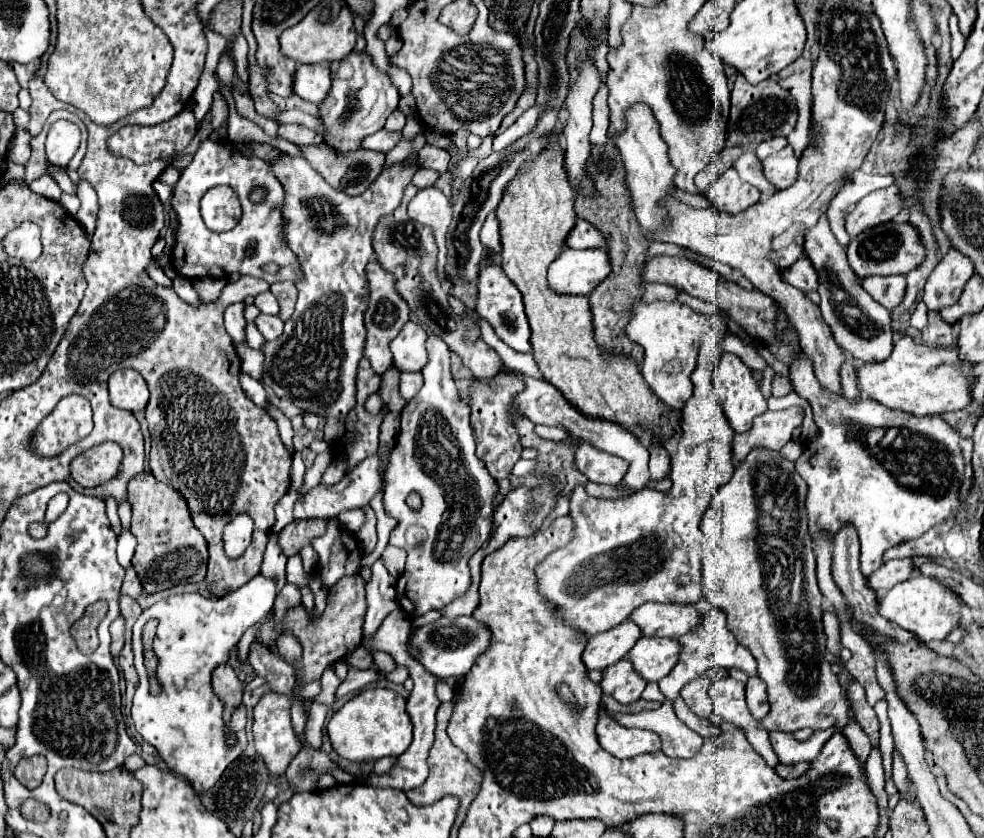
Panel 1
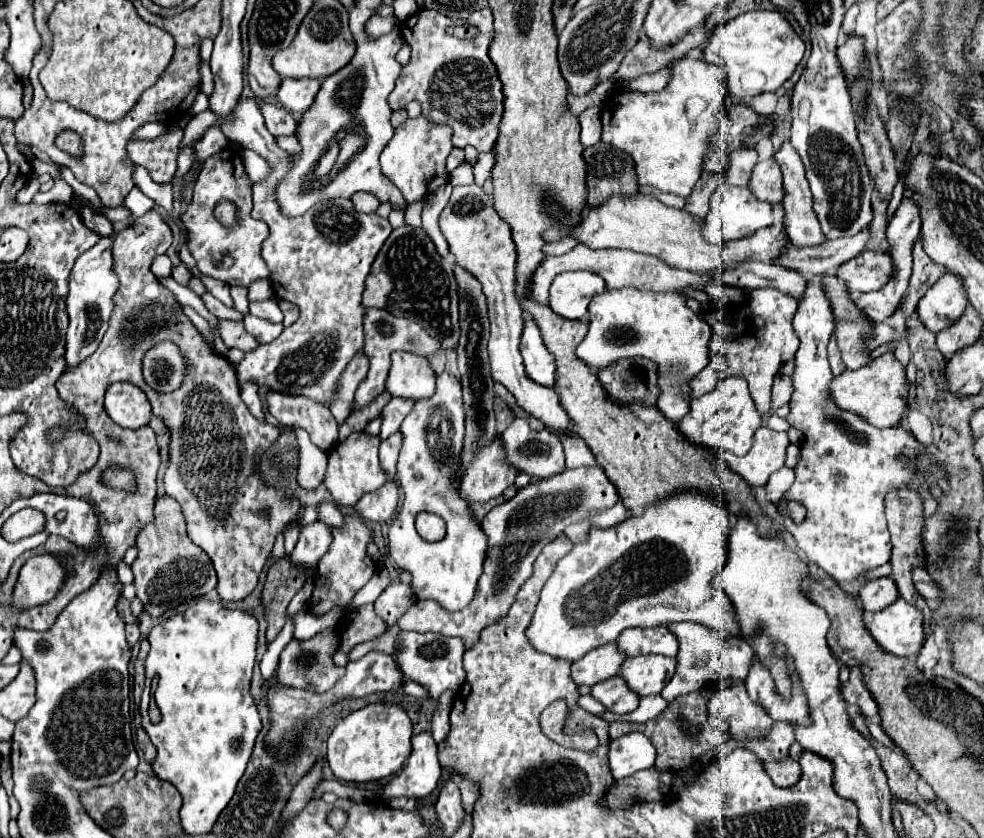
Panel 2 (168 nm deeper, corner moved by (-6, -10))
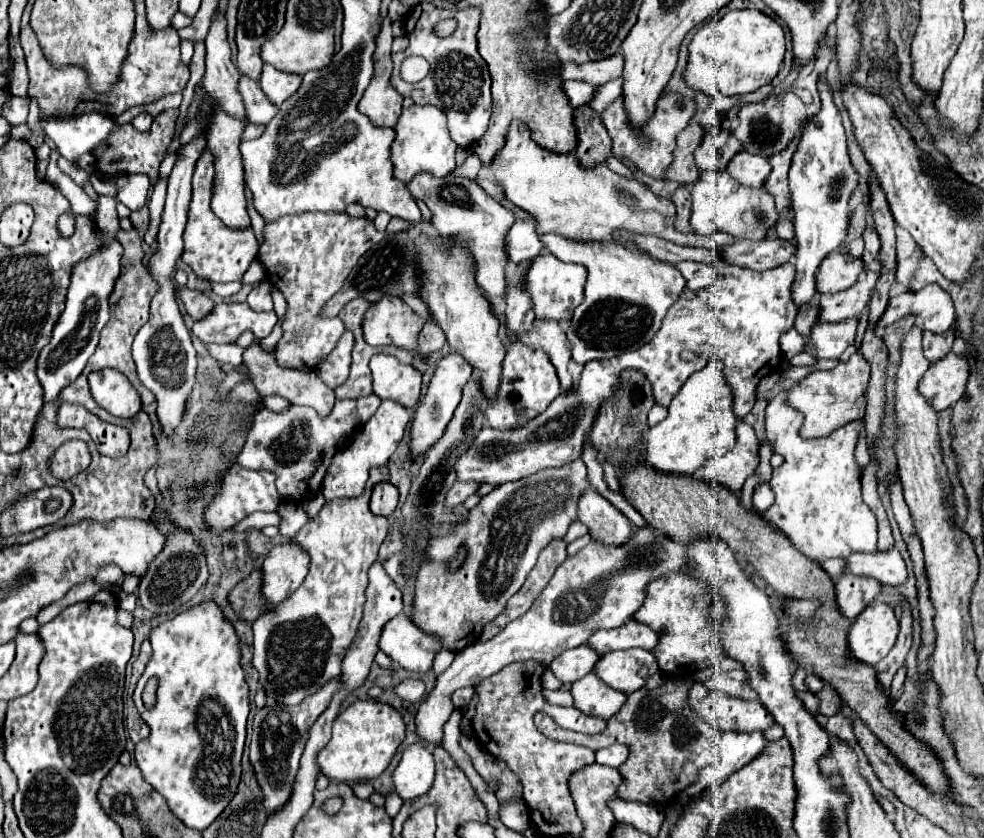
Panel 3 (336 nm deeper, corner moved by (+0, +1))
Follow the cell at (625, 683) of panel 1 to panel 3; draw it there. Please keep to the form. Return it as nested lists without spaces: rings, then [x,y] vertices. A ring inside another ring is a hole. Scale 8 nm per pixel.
[[[593,673],[573,683],[571,695],[575,699],[575,707],[581,713],[597,715],[603,719],[609,719],[611,715],[615,715],[627,699],[627,693],[617,693],[617,689],[609,689],[609,685],[605,685],[603,681],[597,681]]]

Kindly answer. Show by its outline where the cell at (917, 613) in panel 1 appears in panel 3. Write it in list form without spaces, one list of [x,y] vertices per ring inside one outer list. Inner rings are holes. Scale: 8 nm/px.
[[[875,599],[853,621],[849,631],[851,657],[869,665],[879,663],[895,645],[899,635],[899,619],[895,611]]]

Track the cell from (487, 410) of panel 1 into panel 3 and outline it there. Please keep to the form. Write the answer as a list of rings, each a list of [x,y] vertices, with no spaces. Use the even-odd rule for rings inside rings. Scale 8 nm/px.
[[[455,481],[455,485],[449,489],[449,493],[447,493],[447,499],[445,499],[445,507],[457,507],[457,505],[461,505],[469,495],[473,495],[473,493],[477,493],[477,489],[479,489],[481,485],[477,485],[475,481]]]

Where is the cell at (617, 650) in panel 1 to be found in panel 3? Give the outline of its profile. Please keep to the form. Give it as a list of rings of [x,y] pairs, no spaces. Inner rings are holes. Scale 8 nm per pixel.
[[[579,645],[577,649],[569,649],[555,657],[549,665],[549,669],[555,673],[555,677],[561,683],[575,683],[577,679],[585,677],[593,671],[593,665],[601,657],[591,645]]]

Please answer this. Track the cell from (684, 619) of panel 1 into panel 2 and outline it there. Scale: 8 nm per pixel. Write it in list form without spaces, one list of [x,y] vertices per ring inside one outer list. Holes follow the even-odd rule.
[[[665,626],[623,630],[619,634],[619,638],[615,640],[615,644],[617,644],[617,650],[623,652],[627,658],[639,656],[639,654],[675,656],[675,652],[679,648],[675,644],[675,636],[671,636]]]

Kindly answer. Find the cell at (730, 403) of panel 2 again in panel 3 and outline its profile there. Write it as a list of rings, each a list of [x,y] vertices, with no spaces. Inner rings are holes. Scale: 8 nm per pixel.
[[[709,361],[707,367],[693,373],[689,381],[681,387],[681,391],[673,397],[669,405],[667,417],[649,429],[647,445],[645,445],[645,461],[657,471],[667,473],[693,473],[703,461],[711,457],[721,457],[733,445],[735,439],[735,425],[737,415],[733,413],[733,391],[723,375],[721,361]]]

